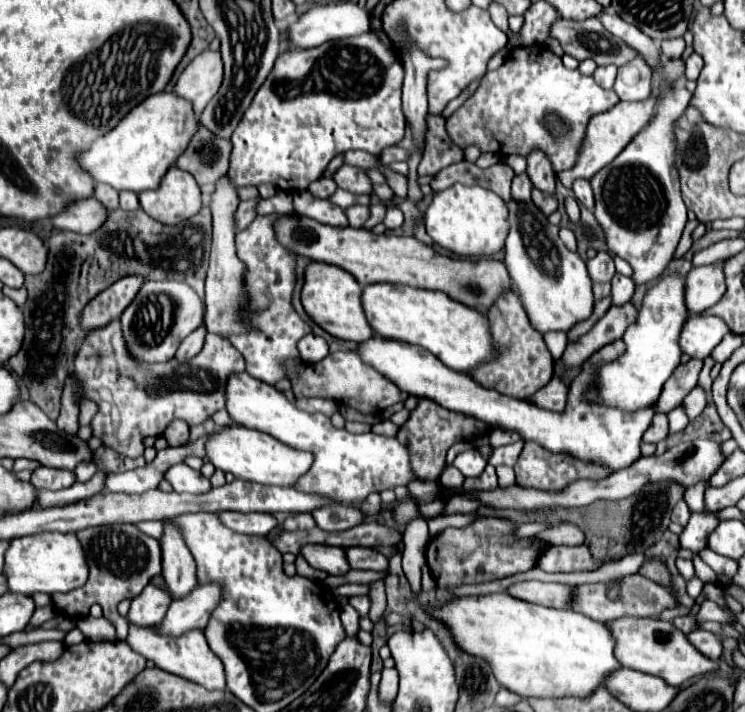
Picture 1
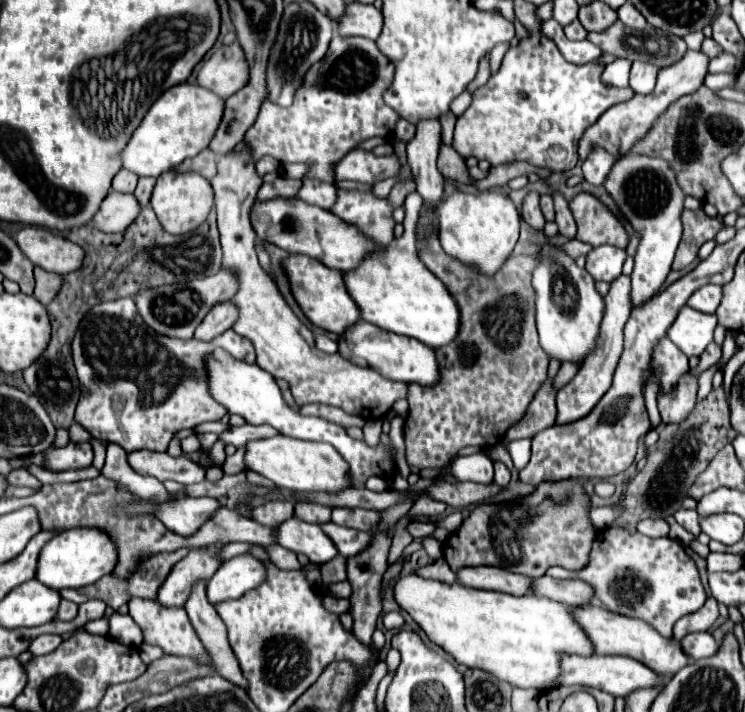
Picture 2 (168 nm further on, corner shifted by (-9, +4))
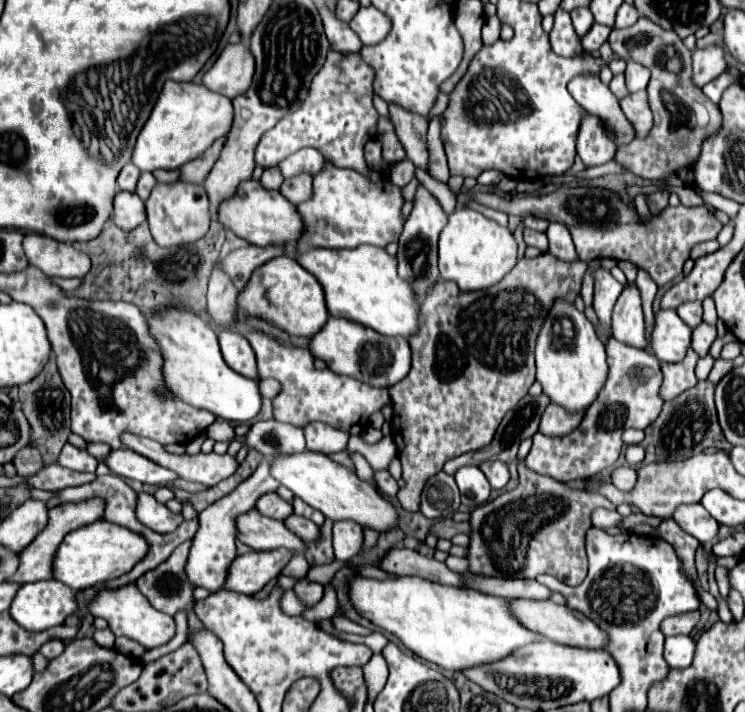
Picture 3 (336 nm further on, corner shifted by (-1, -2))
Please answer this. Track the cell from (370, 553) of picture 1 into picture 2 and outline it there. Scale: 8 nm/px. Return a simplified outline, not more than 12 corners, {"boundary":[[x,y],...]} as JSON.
{"boundary":[[320,526],[346,558],[356,556],[370,544],[368,532],[336,526]]}

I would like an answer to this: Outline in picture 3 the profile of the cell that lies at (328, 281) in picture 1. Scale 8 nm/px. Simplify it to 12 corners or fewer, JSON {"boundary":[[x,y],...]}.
{"boundary":[[290,256],[252,274],[242,314],[292,336],[330,318],[320,282]]}

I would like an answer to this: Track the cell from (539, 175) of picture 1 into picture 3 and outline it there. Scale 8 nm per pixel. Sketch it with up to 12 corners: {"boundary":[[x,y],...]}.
{"boundary":[[564,224],[546,230],[548,252],[574,260],[576,250]]}

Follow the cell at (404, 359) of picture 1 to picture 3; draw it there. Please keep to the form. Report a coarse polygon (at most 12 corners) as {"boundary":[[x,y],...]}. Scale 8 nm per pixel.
{"boundary":[[344,318],[312,336],[332,372],[390,388],[410,344]]}

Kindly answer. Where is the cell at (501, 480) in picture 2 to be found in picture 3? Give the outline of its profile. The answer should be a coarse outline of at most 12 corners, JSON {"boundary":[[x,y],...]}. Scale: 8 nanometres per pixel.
{"boundary":[[484,462],[480,470],[494,490],[508,484],[504,462]]}

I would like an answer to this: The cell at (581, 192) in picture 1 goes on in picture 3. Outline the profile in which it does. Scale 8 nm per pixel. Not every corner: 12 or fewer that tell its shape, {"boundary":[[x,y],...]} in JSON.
{"boundary":[[600,118],[582,120],[576,152],[586,168],[614,158]]}

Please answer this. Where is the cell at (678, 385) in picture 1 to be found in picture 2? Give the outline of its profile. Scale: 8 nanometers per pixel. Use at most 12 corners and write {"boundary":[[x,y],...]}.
{"boundary":[[716,342],[708,344],[700,354],[698,368],[692,374],[700,376],[722,358],[722,348]]}

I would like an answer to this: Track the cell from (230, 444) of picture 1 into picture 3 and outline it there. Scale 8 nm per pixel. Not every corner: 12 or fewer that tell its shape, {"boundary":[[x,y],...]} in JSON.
{"boundary":[[322,452],[276,456],[270,474],[330,520],[396,526],[394,506]]}

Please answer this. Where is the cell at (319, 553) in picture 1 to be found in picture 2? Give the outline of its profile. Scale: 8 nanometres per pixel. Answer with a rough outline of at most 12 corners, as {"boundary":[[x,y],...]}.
{"boundary":[[296,516],[274,528],[276,544],[310,562],[338,554],[318,524]]}

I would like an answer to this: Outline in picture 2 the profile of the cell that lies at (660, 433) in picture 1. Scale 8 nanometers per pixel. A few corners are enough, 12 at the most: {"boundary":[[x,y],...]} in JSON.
{"boundary":[[686,372],[658,396],[662,422],[684,420],[696,404],[698,378]]}

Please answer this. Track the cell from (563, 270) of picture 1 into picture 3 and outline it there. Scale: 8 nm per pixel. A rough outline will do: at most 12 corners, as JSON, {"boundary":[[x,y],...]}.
{"boundary":[[572,300],[536,340],[544,394],[570,412],[596,400],[604,344]]}

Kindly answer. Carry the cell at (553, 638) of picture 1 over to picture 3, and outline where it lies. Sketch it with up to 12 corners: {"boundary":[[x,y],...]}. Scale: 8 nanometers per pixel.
{"boundary":[[414,576],[350,580],[354,608],[446,670],[542,634],[508,600]]}

